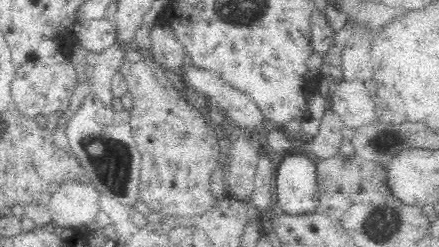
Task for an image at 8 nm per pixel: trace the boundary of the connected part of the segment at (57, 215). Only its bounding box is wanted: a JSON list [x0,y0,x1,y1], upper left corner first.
[47,179,104,231]

